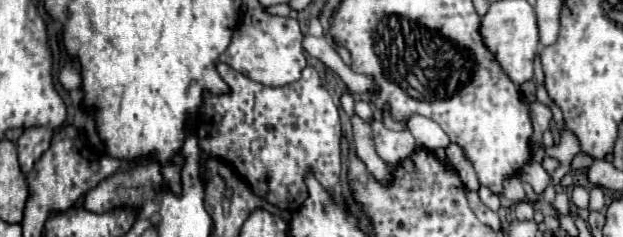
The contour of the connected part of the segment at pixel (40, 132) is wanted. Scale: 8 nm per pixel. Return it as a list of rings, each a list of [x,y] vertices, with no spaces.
[[[28,127],[18,139],[18,159],[20,169],[24,175],[28,175],[34,167],[34,163],[40,159],[40,155],[50,147],[52,131],[44,127]]]

